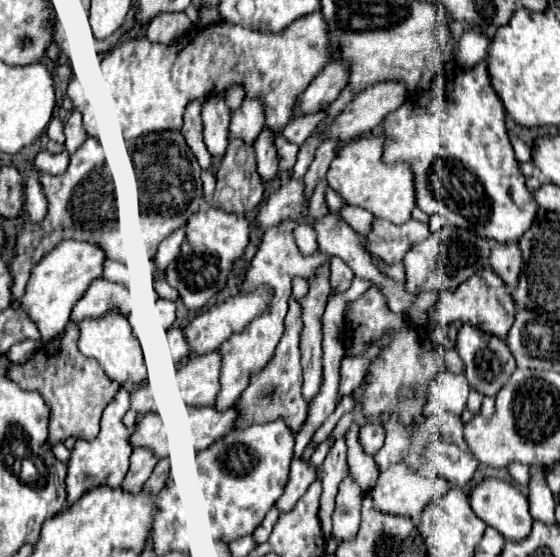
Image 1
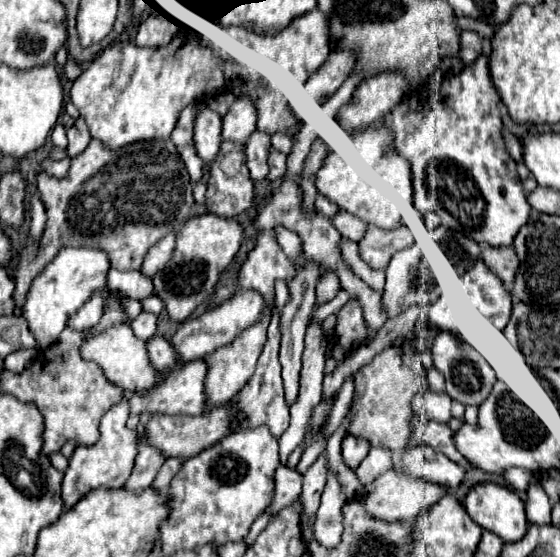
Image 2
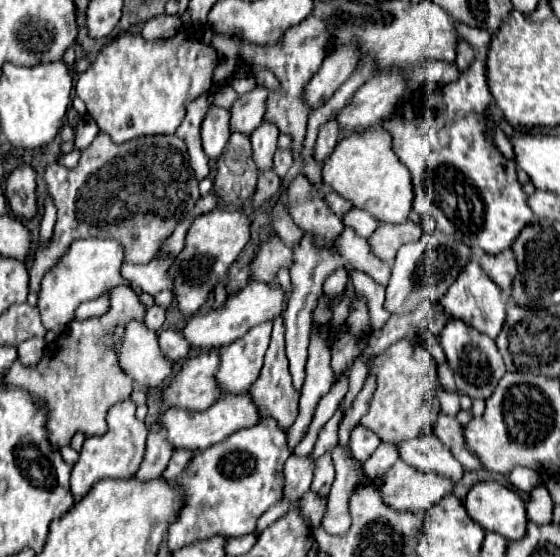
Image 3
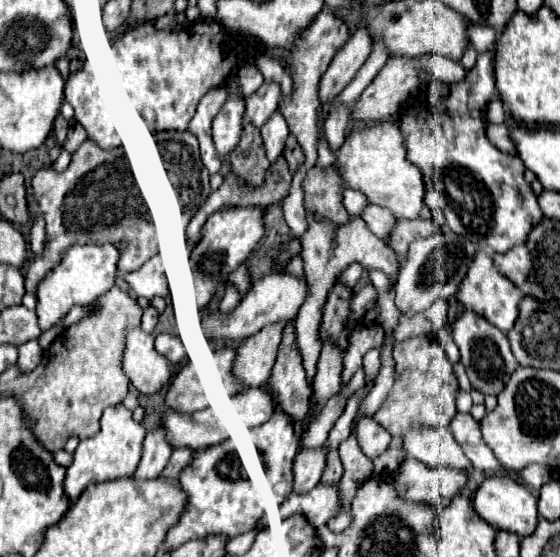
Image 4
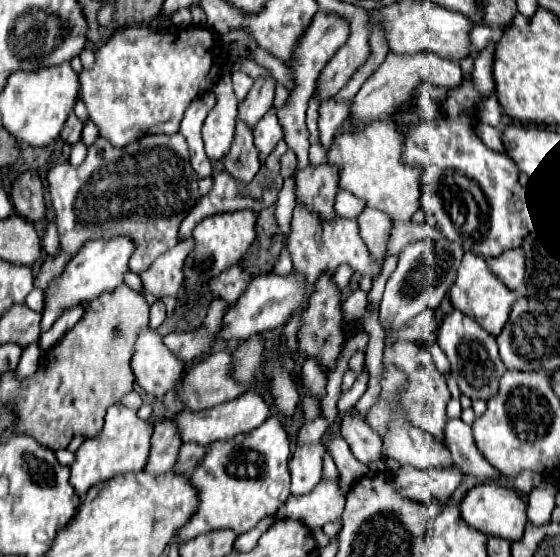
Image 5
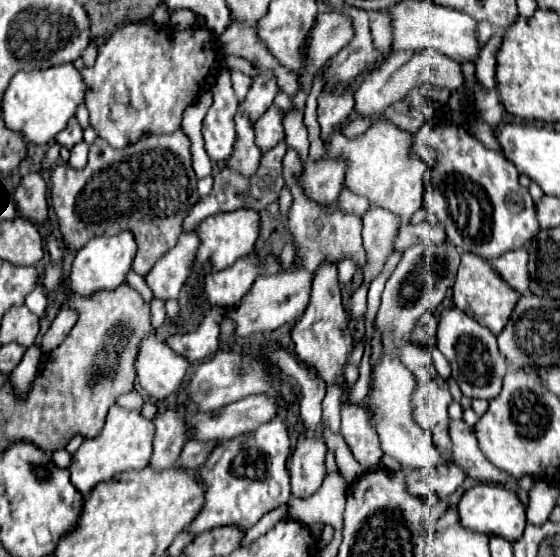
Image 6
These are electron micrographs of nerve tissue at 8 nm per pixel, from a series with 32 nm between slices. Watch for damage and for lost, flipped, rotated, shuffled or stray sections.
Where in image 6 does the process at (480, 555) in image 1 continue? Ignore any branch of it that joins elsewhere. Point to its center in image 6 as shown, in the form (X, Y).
(502, 551)

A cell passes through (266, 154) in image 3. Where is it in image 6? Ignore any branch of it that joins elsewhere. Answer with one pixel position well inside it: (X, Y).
(269, 129)

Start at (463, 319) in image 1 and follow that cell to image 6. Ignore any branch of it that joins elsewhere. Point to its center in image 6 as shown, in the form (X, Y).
(478, 292)

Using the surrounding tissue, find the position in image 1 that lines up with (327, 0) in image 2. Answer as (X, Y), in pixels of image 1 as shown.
(332, 3)

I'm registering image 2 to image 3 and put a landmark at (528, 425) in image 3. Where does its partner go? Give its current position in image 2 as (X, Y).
(524, 429)

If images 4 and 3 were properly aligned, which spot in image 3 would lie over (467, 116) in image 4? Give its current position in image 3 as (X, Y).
(462, 118)

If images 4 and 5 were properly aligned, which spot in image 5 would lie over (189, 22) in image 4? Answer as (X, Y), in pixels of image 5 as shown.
(179, 26)

